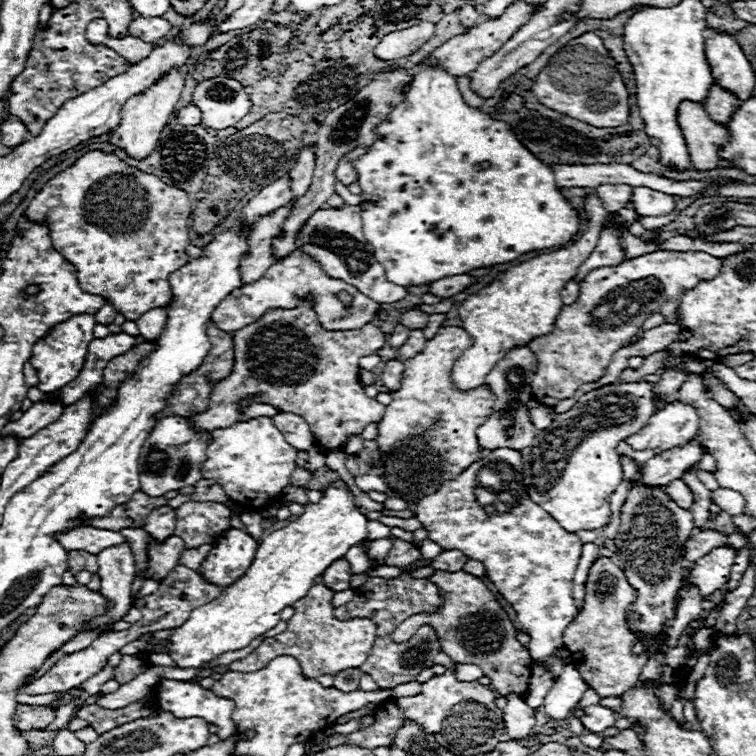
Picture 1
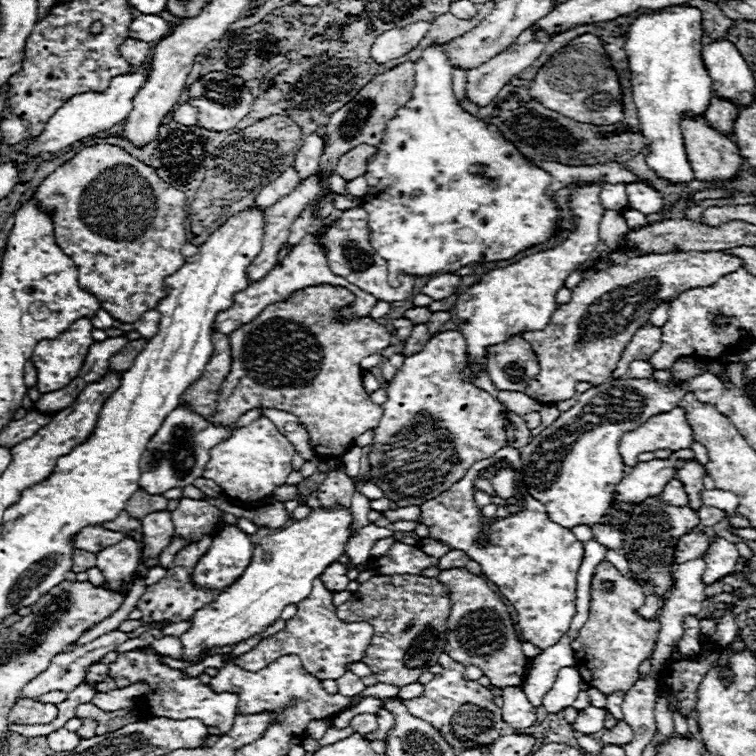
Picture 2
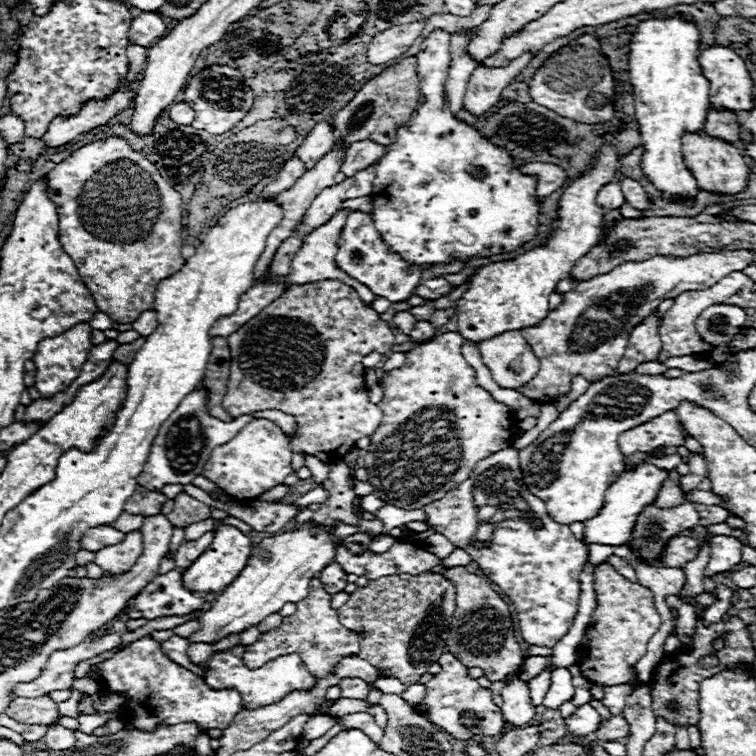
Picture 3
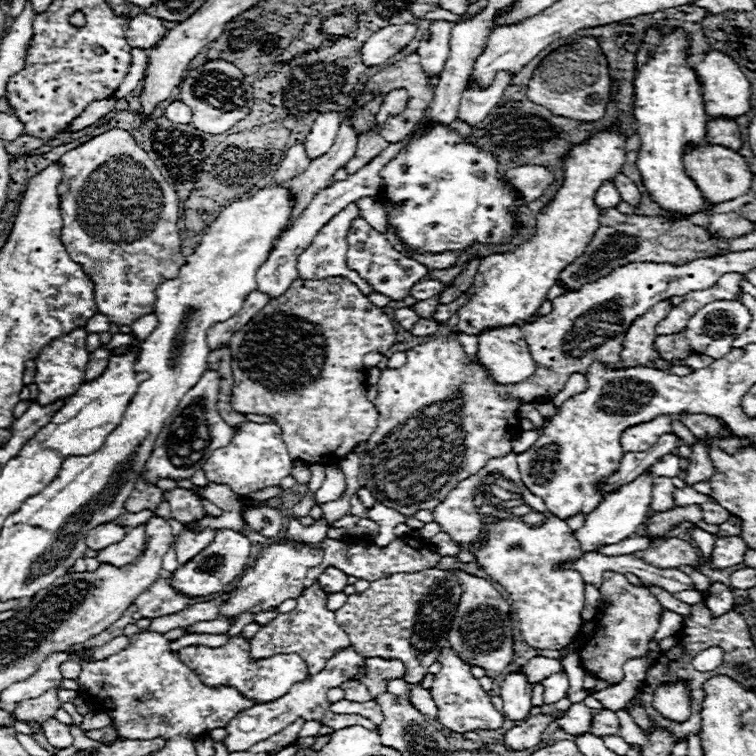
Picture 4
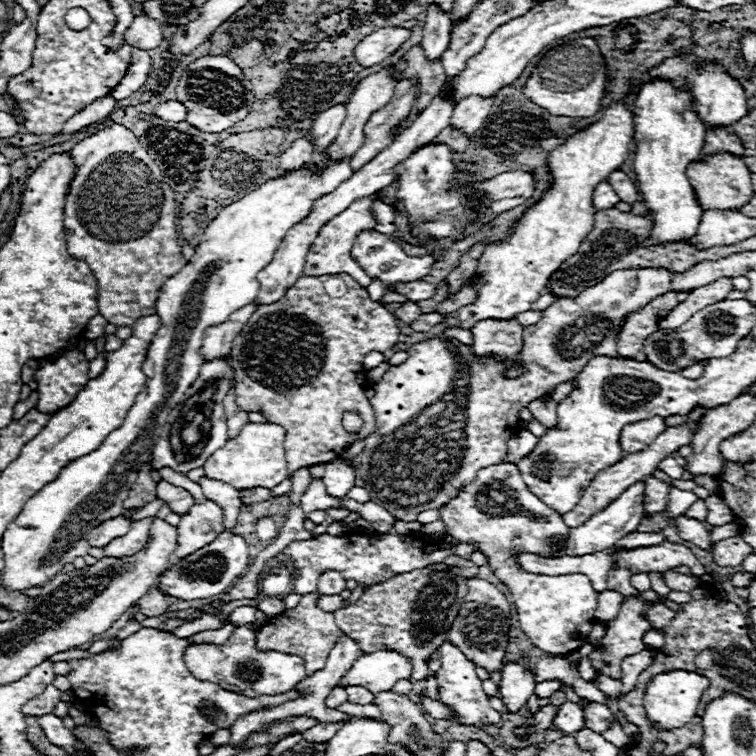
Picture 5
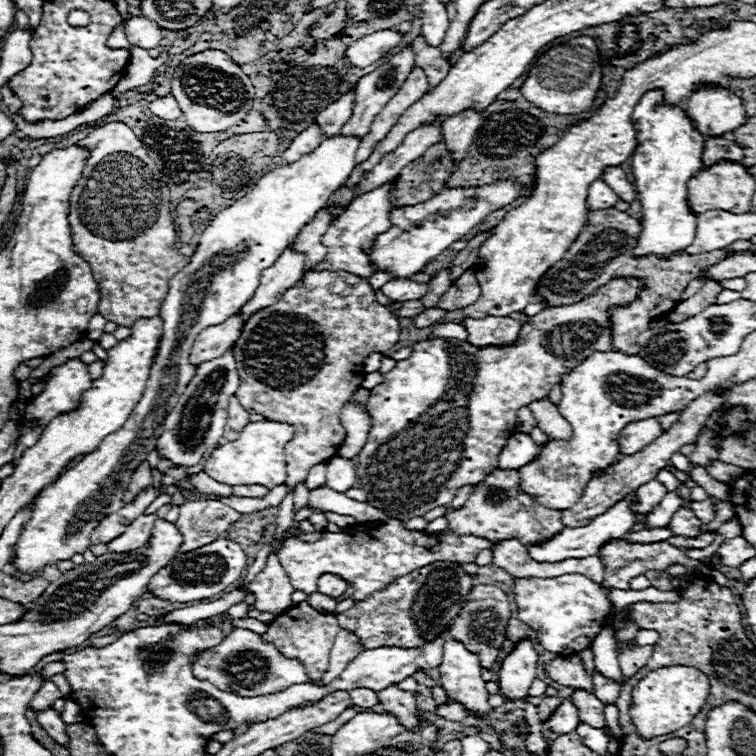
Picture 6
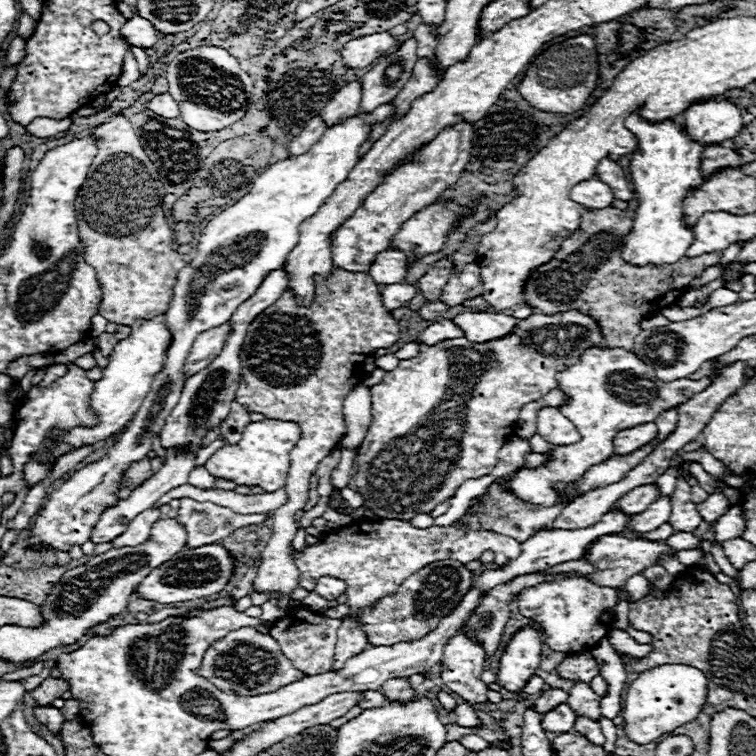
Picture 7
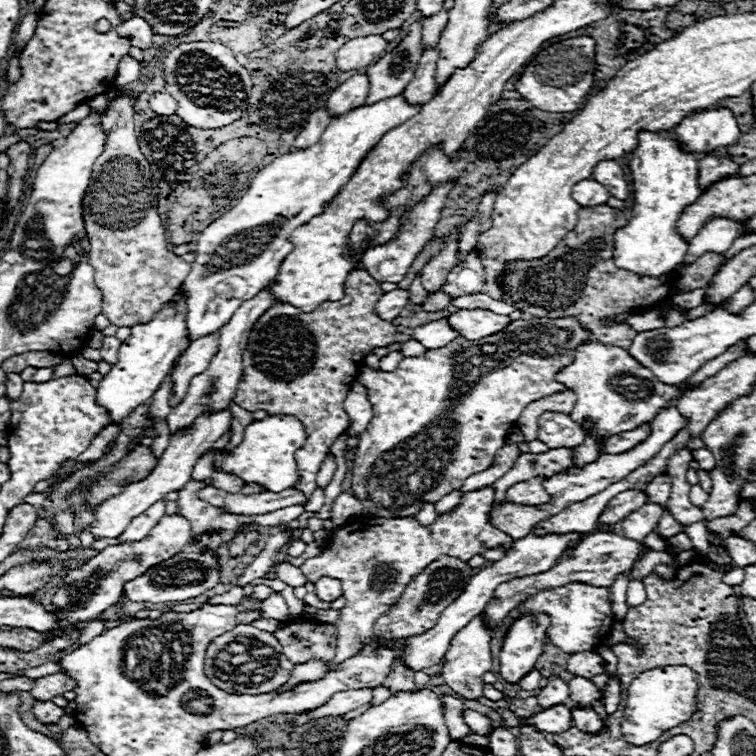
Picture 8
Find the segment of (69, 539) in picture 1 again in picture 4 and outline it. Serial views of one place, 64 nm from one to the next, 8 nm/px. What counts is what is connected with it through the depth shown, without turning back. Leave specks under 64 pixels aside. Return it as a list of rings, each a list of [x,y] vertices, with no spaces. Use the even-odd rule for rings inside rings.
[[[106,522],[86,534],[86,546],[94,550],[102,550],[114,542],[120,542],[126,536],[128,528],[116,524],[116,522]]]

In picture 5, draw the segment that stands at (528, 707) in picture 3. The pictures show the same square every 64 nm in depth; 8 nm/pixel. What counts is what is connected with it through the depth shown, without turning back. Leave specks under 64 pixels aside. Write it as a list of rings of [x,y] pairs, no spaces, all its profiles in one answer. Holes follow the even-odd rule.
[[[522,656],[516,662],[506,662],[500,670],[500,696],[506,708],[514,714],[522,710],[528,698],[534,694],[534,674],[528,656]]]

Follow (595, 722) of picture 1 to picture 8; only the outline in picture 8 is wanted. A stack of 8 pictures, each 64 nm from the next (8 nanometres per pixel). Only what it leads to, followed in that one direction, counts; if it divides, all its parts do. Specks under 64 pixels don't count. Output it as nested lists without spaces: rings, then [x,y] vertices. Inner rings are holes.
[[[558,704],[558,706],[552,706],[550,710],[542,710],[534,716],[530,716],[532,724],[538,726],[538,730],[542,732],[564,732],[572,726],[572,712],[568,706],[564,704]]]

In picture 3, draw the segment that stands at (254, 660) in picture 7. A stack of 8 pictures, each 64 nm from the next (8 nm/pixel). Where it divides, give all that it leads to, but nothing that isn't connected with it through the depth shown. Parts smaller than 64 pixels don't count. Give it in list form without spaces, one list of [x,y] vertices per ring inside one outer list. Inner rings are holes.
[[[234,646],[230,650],[224,652],[214,652],[204,664],[204,682],[214,688],[214,690],[224,690],[224,688],[236,688],[242,696],[244,708],[252,710],[252,708],[260,708],[260,706],[270,706],[280,702],[286,694],[290,694],[292,690],[308,690],[314,686],[314,676],[306,670],[304,662],[300,660],[298,654],[286,654],[286,656],[278,656],[270,662],[266,662],[266,666],[260,666],[256,670],[250,670],[248,666],[244,666],[242,662],[244,656],[244,646]]]

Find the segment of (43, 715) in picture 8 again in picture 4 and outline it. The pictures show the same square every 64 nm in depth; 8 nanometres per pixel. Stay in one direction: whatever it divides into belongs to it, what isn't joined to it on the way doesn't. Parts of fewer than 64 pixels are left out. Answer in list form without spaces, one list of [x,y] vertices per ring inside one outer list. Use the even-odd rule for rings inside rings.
[[[48,718],[48,720],[42,722],[40,726],[42,726],[42,732],[44,732],[46,740],[48,740],[54,748],[66,748],[66,746],[72,746],[74,738],[72,738],[68,726],[64,726],[62,722],[58,722],[56,718]]]

